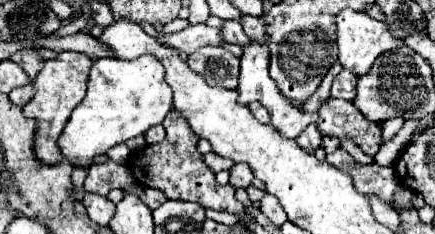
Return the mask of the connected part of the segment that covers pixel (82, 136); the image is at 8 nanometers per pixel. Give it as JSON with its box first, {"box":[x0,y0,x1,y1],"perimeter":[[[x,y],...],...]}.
{"box":[58,56,172,168],"perimeter":[[[140,56],[136,60],[98,58],[90,68],[88,92],[84,100],[72,110],[64,132],[58,138],[60,152],[70,158],[70,164],[88,168],[98,154],[122,144],[150,126],[162,124],[172,110],[172,88],[164,80],[164,68],[154,56]]]}

